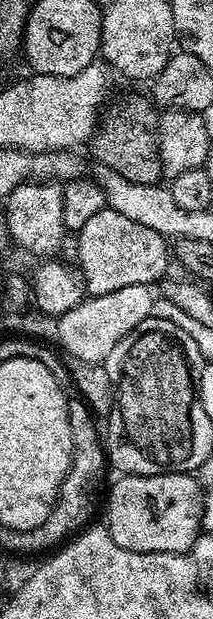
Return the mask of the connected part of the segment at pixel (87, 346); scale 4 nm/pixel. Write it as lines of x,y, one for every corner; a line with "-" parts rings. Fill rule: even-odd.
149,285
121,287
112,294
90,296
57,319
58,338
68,356
86,363
105,363
120,338
153,315
155,297

